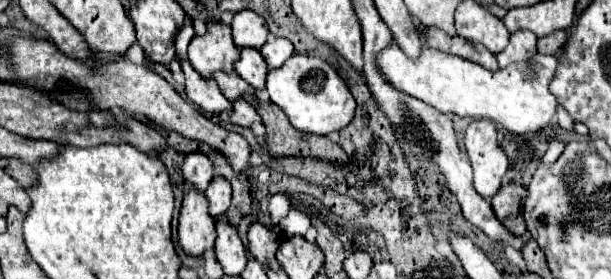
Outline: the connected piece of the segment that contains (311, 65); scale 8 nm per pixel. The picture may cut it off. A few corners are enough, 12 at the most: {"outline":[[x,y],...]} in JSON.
{"outline":[[320,58],[268,70],[268,98],[300,132],[346,128],[356,100]]}

